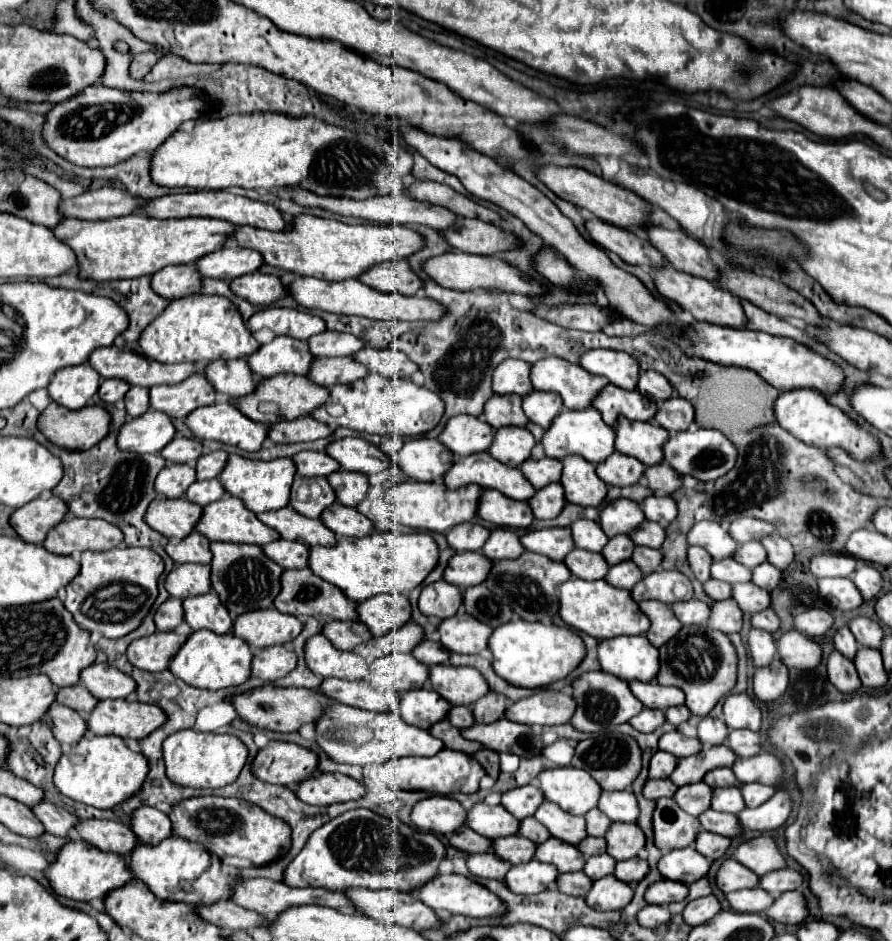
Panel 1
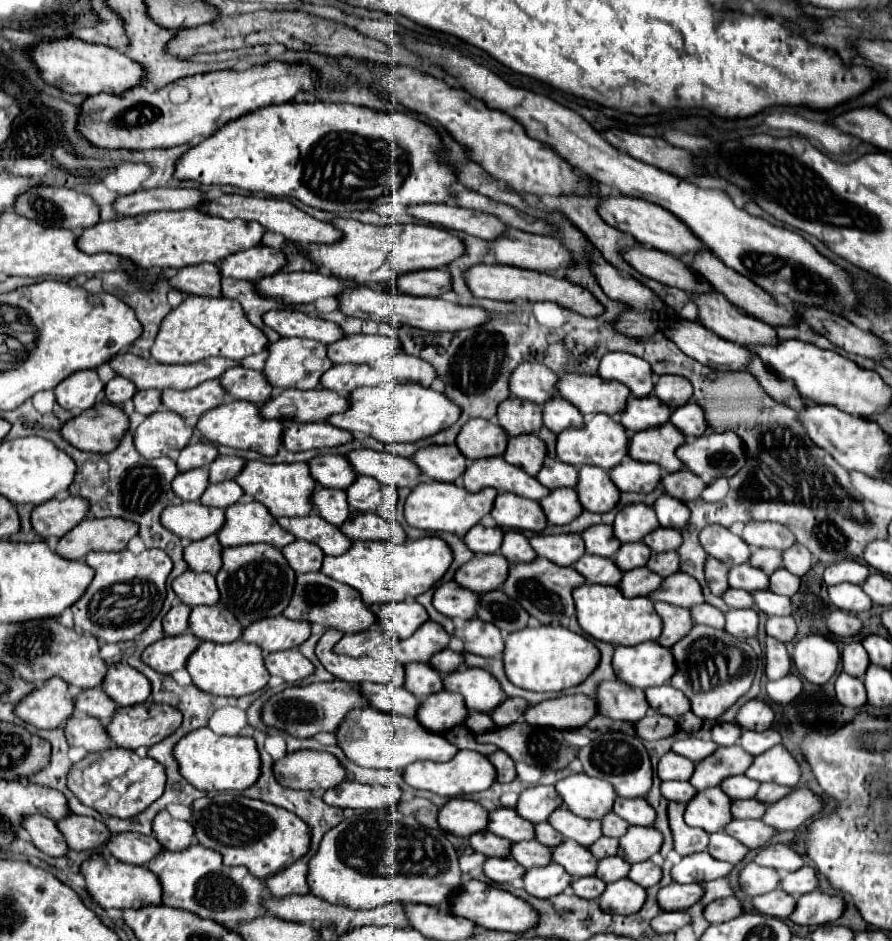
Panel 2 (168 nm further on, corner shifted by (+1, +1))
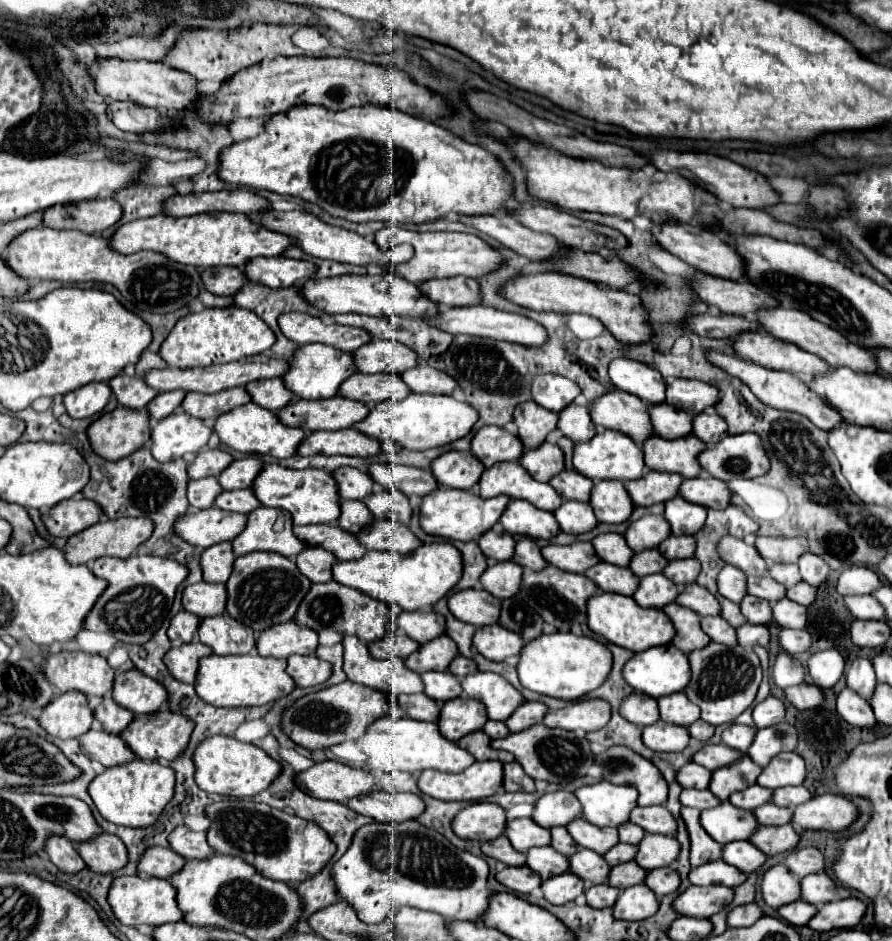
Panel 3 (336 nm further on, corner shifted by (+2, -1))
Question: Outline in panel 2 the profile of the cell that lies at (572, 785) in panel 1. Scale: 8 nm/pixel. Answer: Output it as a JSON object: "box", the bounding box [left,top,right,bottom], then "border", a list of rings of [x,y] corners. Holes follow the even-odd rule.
{"box":[554,774,616,818],"border":[[[570,774],[558,780],[554,788],[562,798],[562,806],[582,818],[602,818],[612,810],[616,798],[616,792],[608,782],[586,774]]]}

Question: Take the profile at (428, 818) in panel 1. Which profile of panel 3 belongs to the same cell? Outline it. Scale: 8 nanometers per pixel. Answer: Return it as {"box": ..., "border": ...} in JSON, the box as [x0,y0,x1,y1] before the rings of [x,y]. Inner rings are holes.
{"box":[453,802,507,840],"border":[[[475,802],[461,810],[453,820],[453,830],[465,840],[495,840],[505,832],[507,816],[499,804]]]}

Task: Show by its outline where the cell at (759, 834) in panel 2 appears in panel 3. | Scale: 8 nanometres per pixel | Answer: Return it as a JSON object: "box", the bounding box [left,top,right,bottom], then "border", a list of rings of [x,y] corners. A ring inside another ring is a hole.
{"box":[751,824,801,856],"border":[[[791,824],[787,826],[761,826],[759,832],[751,838],[751,842],[765,852],[767,856],[777,856],[781,852],[789,852],[799,844],[801,836],[795,832]]]}

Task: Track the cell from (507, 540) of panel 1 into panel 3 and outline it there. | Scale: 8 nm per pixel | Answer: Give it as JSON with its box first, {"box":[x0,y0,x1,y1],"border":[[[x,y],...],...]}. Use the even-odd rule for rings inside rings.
{"box":[515,538,547,570],"border":[[[521,538],[515,546],[515,558],[517,564],[521,564],[523,568],[531,568],[531,570],[541,570],[547,566],[545,558],[541,556],[541,548],[531,540],[531,538]]]}

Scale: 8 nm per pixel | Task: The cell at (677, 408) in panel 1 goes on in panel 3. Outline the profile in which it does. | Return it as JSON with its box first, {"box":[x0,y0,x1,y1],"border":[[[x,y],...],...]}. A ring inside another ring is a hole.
{"box":[693,412,727,444],"border":[[[701,412],[693,418],[693,434],[705,444],[717,444],[727,434],[727,422],[717,412]]]}

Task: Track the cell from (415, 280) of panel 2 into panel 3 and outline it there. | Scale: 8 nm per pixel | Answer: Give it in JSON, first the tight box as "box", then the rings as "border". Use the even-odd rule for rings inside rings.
{"box":[421,276,481,308],"border":[[[457,276],[457,278],[447,278],[447,280],[427,280],[421,284],[421,292],[429,300],[445,308],[481,304],[479,282],[467,276]]]}

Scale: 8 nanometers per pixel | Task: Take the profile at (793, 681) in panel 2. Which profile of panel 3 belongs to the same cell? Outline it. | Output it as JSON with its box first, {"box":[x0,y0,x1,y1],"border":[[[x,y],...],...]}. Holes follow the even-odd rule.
{"box":[785,684,825,710],"border":[[[801,684],[801,686],[791,686],[785,690],[787,700],[799,708],[799,710],[815,710],[825,702],[823,690],[815,684]]]}

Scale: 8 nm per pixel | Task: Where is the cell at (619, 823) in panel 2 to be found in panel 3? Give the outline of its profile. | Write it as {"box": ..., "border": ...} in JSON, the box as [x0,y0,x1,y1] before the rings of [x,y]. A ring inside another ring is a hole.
{"box":[617,822,645,844],"border":[[[631,822],[621,824],[617,830],[619,830],[619,840],[627,842],[627,844],[639,844],[643,840],[643,836],[645,836],[645,830],[639,828],[637,824],[631,824]]]}

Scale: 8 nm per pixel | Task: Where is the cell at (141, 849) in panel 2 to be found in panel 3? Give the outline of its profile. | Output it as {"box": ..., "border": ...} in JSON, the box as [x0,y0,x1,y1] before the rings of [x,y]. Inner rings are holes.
{"box":[139,848,185,880],"border":[[[149,848],[139,860],[139,874],[171,880],[185,866],[185,858],[173,852],[171,848]]]}

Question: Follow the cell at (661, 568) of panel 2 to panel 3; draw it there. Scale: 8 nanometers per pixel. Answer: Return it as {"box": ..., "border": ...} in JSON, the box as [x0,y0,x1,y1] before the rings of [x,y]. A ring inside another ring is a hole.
{"box":[663,558,701,586],"border":[[[685,558],[685,560],[671,560],[667,564],[667,568],[663,570],[663,574],[669,580],[675,580],[675,584],[685,586],[697,580],[701,572],[701,562],[697,558]]]}

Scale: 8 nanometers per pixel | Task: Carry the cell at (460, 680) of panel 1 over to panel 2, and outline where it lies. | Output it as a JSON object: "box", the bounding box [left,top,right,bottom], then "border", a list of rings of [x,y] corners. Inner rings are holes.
{"box":[442,668,506,712],"border":[[[458,668],[450,674],[444,674],[442,682],[444,690],[458,692],[464,696],[468,710],[488,712],[492,710],[492,706],[500,704],[502,698],[506,696],[500,690],[496,678],[492,678],[492,674],[480,668]]]}

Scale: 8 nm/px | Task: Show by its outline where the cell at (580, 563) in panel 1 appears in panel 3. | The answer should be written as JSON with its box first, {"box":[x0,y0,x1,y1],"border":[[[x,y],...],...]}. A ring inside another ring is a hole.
{"box":[585,562,639,596],"border":[[[607,562],[595,564],[595,568],[589,568],[585,576],[591,578],[603,592],[615,592],[623,596],[633,596],[635,588],[639,586],[639,578],[629,568],[619,568]]]}

